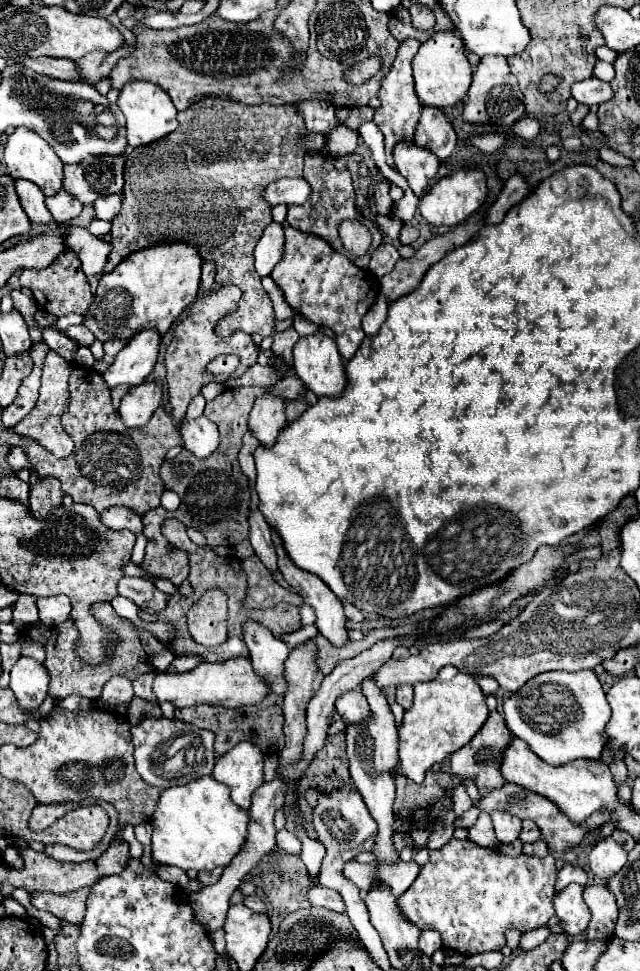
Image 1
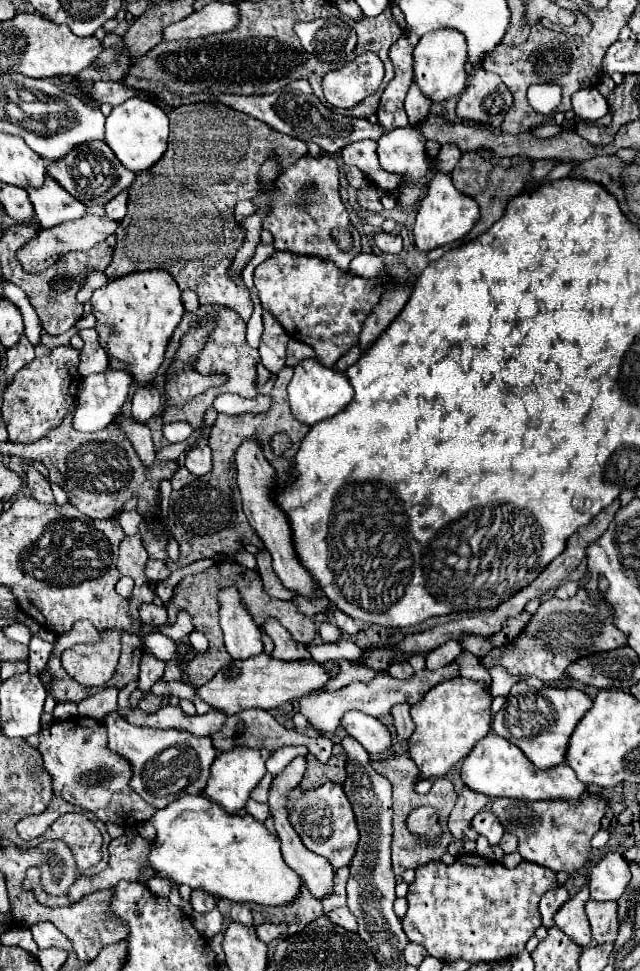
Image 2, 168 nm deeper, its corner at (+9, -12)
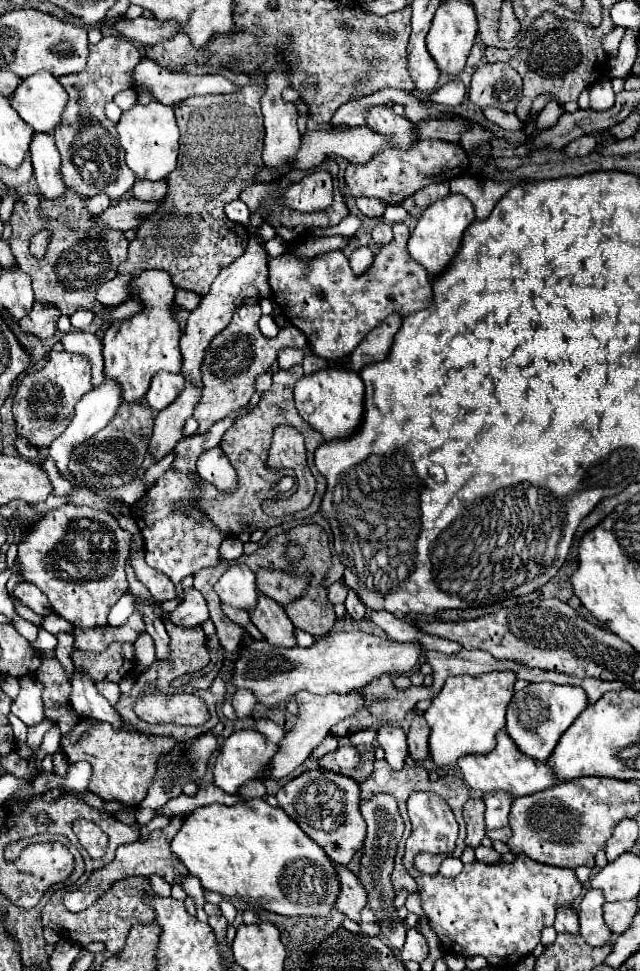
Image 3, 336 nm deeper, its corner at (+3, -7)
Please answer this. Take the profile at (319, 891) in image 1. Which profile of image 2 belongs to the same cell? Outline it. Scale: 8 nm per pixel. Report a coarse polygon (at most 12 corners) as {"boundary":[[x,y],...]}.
{"boundary":[[347,906],[329,914],[335,924],[357,932],[357,918]]}

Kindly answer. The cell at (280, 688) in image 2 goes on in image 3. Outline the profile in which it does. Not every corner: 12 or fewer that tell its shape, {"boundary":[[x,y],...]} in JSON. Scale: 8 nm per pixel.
{"boundary":[[363,631],[291,649],[253,639],[231,685],[277,707],[303,689],[409,673],[421,647]]}

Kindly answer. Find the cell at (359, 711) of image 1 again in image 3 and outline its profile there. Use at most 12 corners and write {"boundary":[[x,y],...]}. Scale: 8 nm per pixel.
{"boundary":[[387,723],[377,727],[377,743],[393,769],[407,755],[403,729]]}

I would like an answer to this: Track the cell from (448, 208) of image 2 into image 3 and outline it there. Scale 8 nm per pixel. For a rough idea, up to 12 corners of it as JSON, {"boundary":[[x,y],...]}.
{"boundary":[[449,193],[423,211],[407,249],[435,277],[475,221]]}

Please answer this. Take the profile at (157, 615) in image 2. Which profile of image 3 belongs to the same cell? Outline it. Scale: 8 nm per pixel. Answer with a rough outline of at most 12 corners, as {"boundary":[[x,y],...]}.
{"boundary":[[195,589],[185,593],[173,613],[161,619],[185,627],[209,619],[207,603]]}

